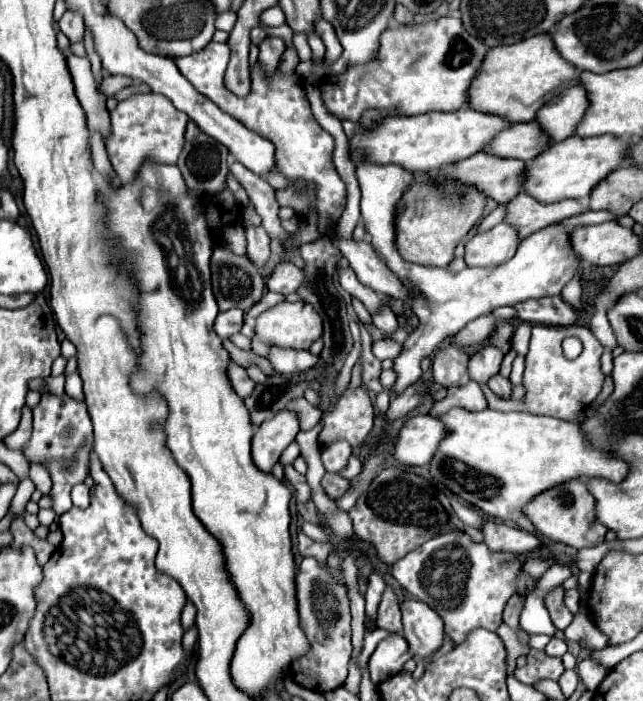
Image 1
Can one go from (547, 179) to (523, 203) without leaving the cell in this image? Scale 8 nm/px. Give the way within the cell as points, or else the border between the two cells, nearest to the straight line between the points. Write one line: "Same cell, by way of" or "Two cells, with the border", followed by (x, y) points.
Two cells, with the border (522, 190), (529, 193), (529, 195), (536, 197), (537, 201), (546, 204), (556, 203), (557, 201), (564, 201), (565, 199), (578, 199), (583, 202)

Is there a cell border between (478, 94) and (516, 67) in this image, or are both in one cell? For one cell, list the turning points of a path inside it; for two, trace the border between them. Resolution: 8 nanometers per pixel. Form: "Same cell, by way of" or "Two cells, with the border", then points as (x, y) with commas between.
Same cell, by way of (499, 75)

